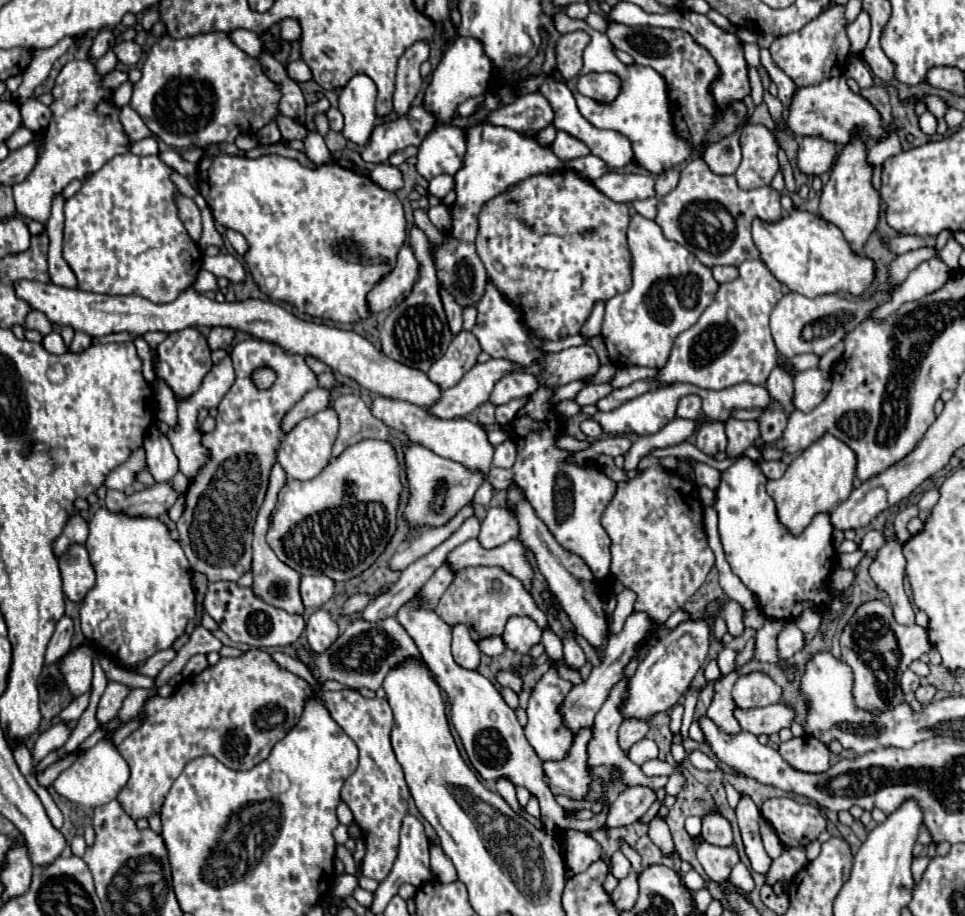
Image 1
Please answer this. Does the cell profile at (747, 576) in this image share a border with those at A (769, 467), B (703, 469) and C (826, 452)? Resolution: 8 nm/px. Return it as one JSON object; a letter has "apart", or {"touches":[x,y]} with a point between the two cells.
{"A":{"touches":[762,471]},"B":{"touches":[719,481]},"C":{"touches":[778,515]}}

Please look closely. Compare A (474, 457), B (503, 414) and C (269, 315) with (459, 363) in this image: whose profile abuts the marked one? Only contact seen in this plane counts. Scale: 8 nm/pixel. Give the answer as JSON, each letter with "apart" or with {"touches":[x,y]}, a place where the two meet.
{"A":"apart","B":"apart","C":{"touches":[432,381]}}

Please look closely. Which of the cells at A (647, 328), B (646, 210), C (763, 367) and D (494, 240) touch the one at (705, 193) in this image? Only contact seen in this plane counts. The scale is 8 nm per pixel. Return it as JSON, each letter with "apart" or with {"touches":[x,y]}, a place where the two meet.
{"A":{"touches":[681,244]},"B":{"touches":[656,209]},"C":{"touches":[747,260]},"D":"apart"}

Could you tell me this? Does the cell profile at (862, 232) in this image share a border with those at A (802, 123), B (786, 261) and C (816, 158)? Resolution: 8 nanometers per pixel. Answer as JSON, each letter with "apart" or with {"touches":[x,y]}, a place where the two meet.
{"A":{"touches":[852,137]},"B":{"touches":[842,234]},"C":{"touches":[833,163]}}

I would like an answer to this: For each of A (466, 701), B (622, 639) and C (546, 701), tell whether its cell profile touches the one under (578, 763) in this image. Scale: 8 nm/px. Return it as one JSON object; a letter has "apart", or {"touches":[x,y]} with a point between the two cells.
{"A":{"touches":[546,779]},"B":{"touches":[581,729]},"C":{"touches":[566,753]}}

